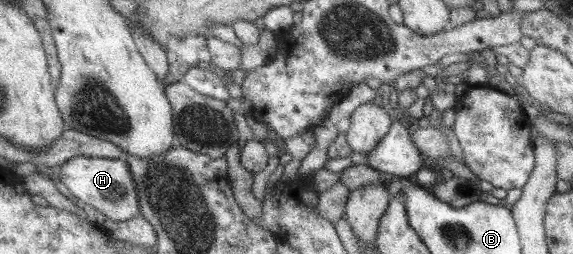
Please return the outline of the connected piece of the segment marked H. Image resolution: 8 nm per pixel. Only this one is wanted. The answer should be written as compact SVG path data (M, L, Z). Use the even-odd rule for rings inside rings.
M73 156L55 168L59 182L78 199L80 205L88 205L111 221L125 221L140 215L135 185L124 158L95 158Z

